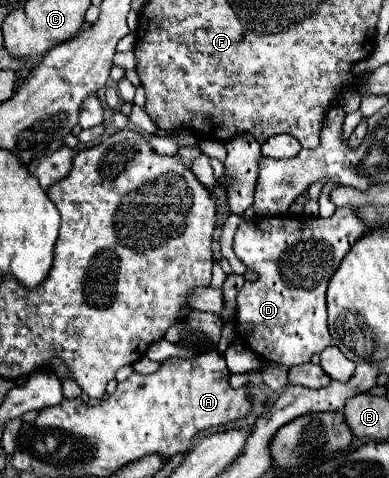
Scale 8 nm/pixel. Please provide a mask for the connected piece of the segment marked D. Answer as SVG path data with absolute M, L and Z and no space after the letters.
M343 206L337 208L331 218L309 218L297 214L269 216L257 220L241 220L233 250L235 256L253 272L257 272L255 282L245 282L237 294L237 334L239 338L263 360L291 368L297 364L305 364L313 354L321 354L323 348L331 344L331 334L327 328L327 306L325 306L325 290L335 274L335 268L355 244L359 236L367 232L367 226L355 216L353 208Z

